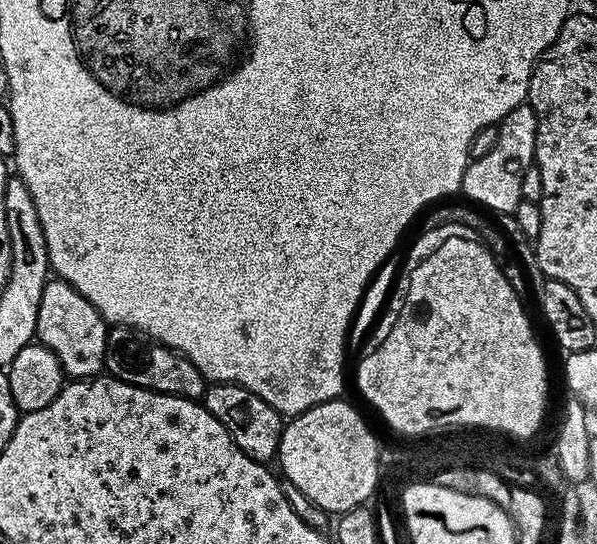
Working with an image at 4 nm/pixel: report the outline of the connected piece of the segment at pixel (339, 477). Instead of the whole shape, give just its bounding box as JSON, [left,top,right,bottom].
[276,404,374,514]

